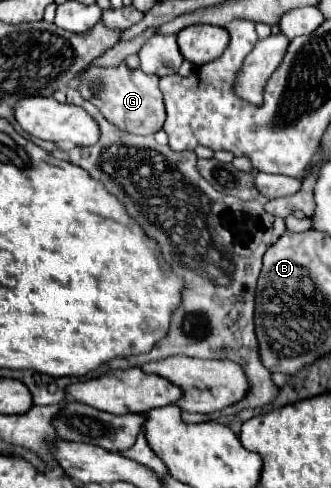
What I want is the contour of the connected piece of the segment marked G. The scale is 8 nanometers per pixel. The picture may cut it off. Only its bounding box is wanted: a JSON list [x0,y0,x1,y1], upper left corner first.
[77,63,165,135]

